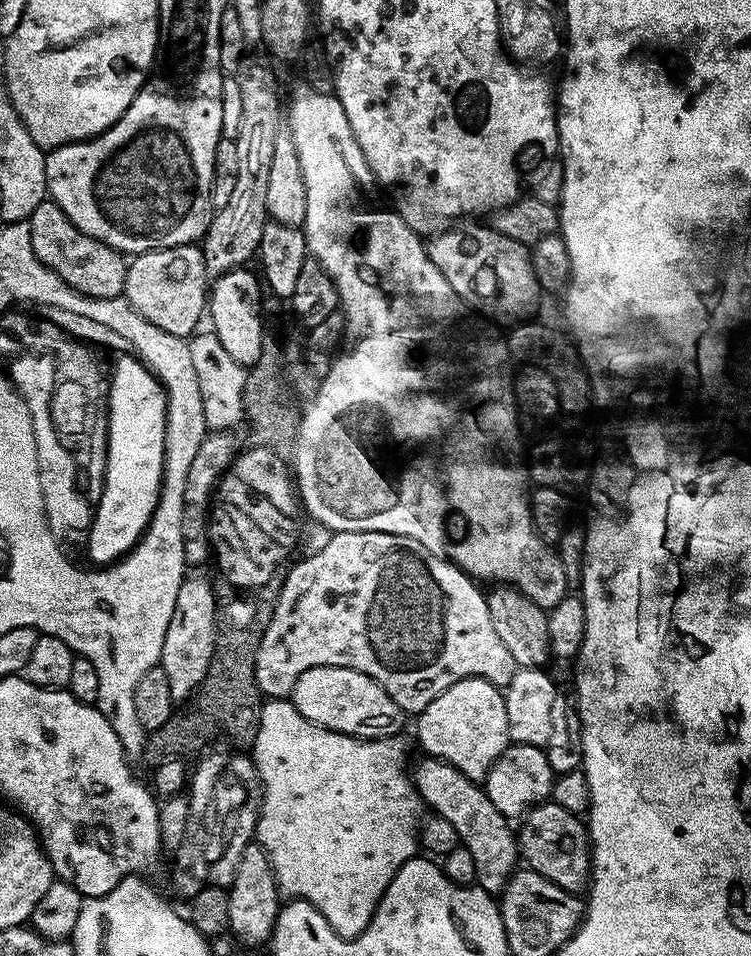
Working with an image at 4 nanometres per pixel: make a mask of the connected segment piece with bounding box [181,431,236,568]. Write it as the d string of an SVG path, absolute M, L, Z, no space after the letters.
M213 431L207 435L200 445L189 473L187 473L184 489L184 506L182 508L182 539L184 558L189 567L199 567L211 555L211 541L208 539L208 522L210 519L211 497L221 476L227 472L229 465L235 460L236 449L232 434L227 431Z

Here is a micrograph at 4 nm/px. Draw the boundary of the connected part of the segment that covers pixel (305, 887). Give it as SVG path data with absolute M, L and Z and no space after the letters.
M272 698L263 705L256 740L250 748L250 755L256 761L259 783L264 783L264 792L262 791L260 802L260 820L256 823L255 839L262 845L265 854L270 858L272 872L276 876L276 887L285 897L293 900L305 900L314 905L322 914L322 918L326 918L326 922L330 922L330 926L343 940L352 940L358 934L362 934L362 930L366 930L370 918L376 913L376 907L386 886L390 886L394 874L398 874L400 867L418 852L418 821L421 819L422 801L419 792L416 791L416 785L412 783L410 760L408 764L408 748L400 739L399 735L395 735L385 736L378 740L361 740L358 736L338 734L334 730L326 730L307 720L292 705L291 699Z

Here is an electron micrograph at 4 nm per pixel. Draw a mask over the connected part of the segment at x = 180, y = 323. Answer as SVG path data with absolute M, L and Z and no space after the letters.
M196 244L141 252L126 270L123 297L142 318L169 334L191 337L201 327L200 319L205 319L209 296L210 277L205 270L204 251Z

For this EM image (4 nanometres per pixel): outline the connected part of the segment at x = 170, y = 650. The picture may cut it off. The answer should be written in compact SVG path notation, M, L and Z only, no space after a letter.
M202 570L189 573L179 587L174 614L166 628L159 665L163 668L171 698L175 703L188 700L203 682L210 664L216 636L218 604L211 582Z

